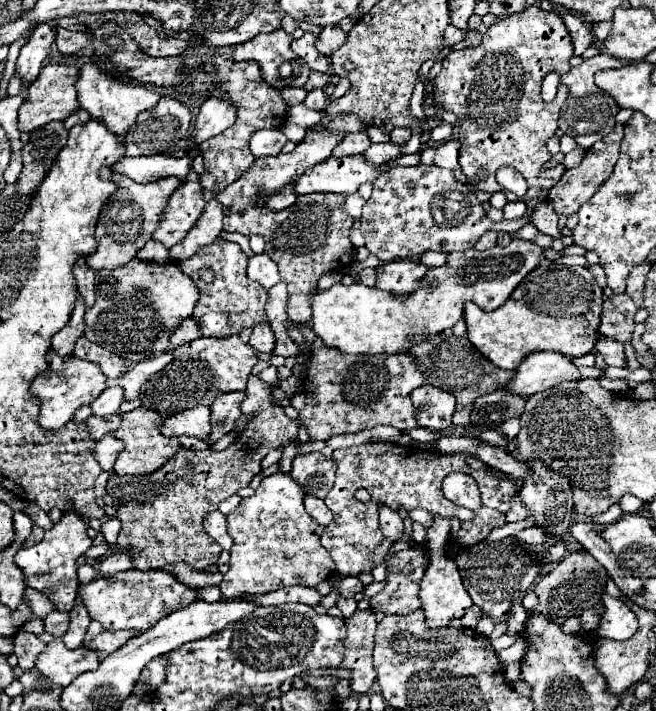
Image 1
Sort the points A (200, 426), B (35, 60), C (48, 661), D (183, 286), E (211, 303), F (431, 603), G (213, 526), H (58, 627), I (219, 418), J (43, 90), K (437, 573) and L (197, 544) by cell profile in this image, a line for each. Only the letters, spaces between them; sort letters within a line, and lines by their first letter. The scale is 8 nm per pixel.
A
B
C
D
E
F K
G
H
I
J
L

